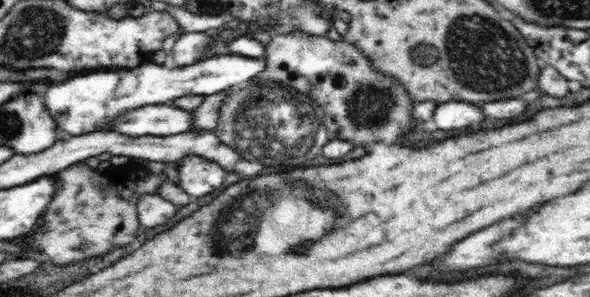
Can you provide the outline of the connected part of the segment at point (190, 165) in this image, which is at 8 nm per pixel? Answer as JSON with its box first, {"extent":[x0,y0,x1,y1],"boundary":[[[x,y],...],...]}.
{"extent":[176,155,228,198],"boundary":[[[197,155],[182,157],[176,169],[179,173],[178,186],[194,198],[204,197],[218,189],[228,174],[217,163]]]}

